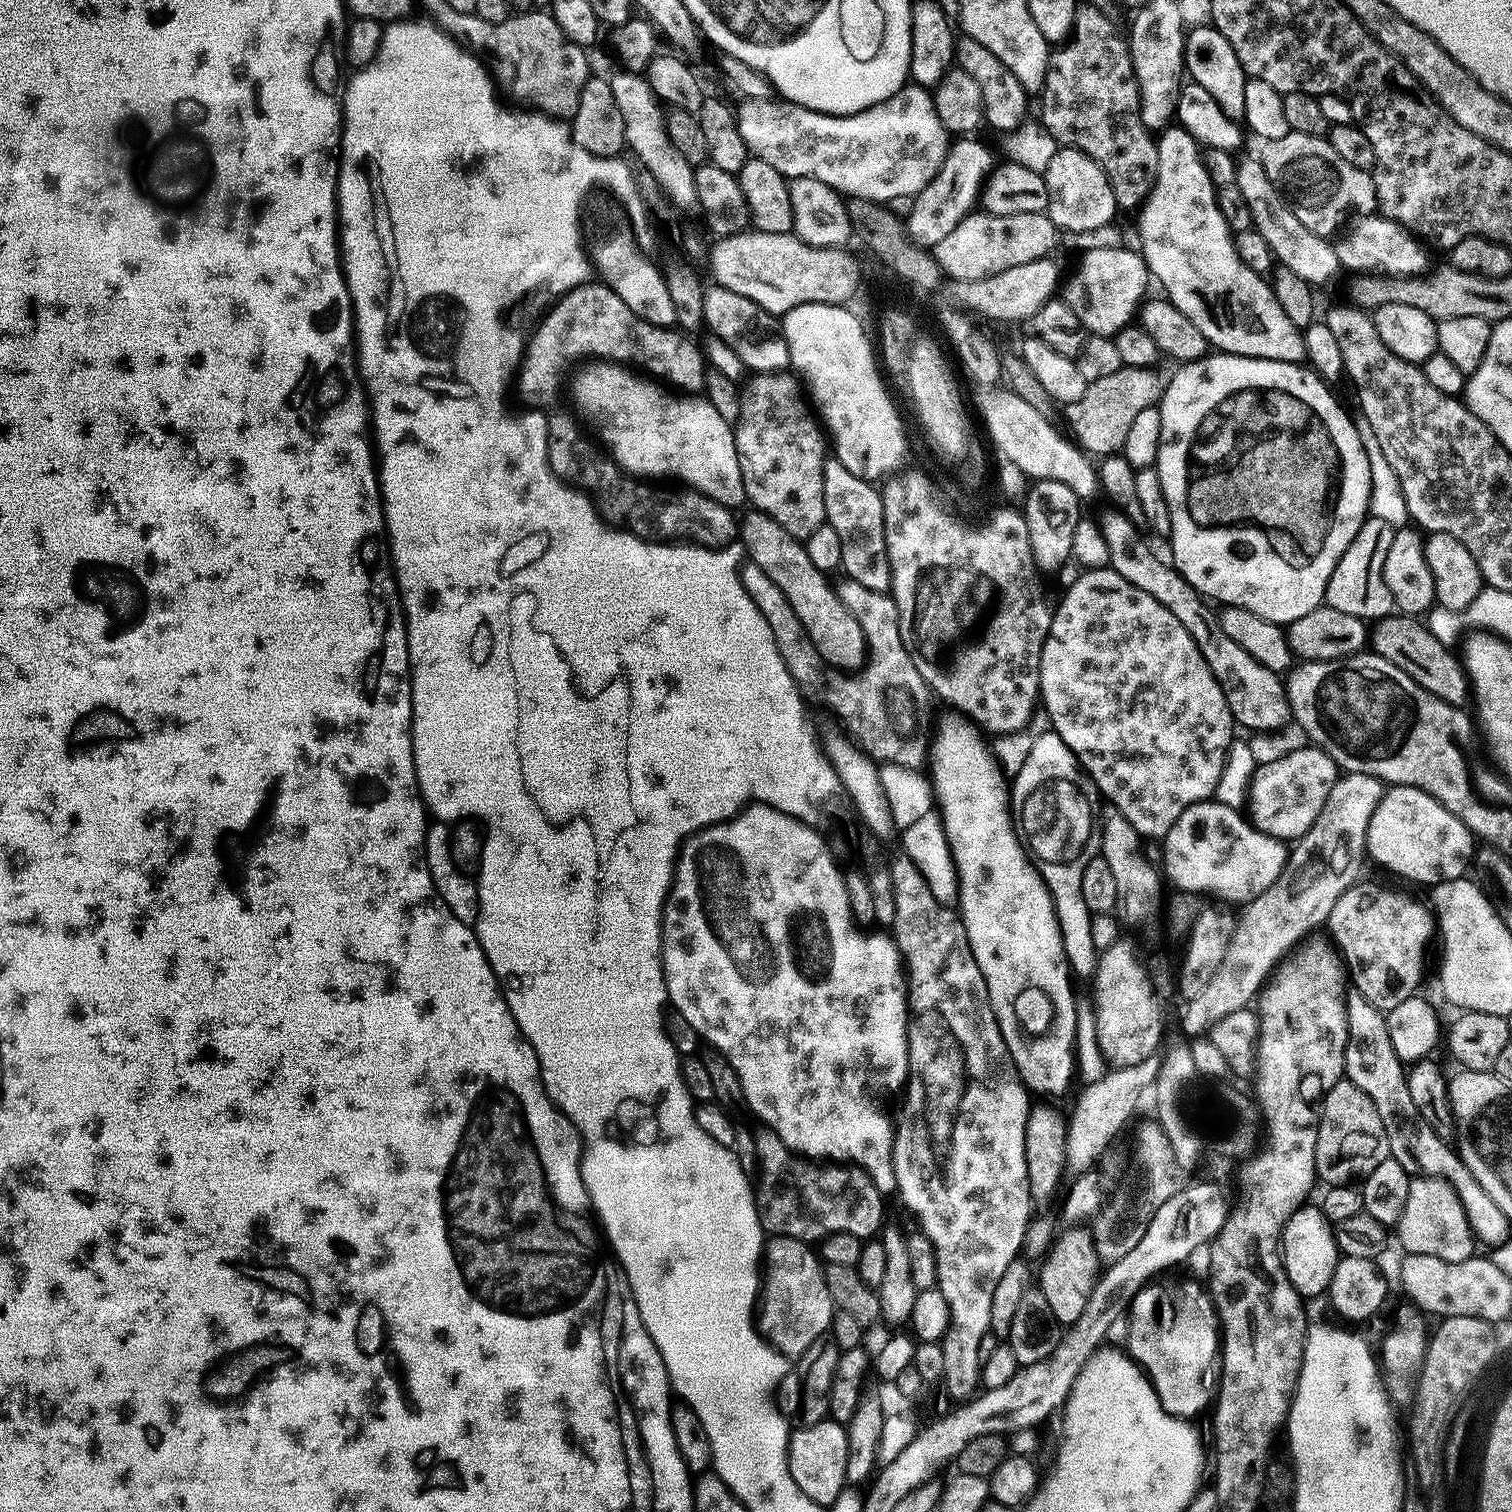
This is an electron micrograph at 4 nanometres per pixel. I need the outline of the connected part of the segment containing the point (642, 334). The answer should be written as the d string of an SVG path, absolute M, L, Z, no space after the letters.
M595 282L579 284L553 304L556 305L545 314L544 321L527 341L524 359L518 370L520 392L530 403L527 405L539 405L536 403L547 392L559 386L568 367L583 356L601 356L600 360L604 362L645 368L649 377L669 380L673 389L684 394L696 394L694 392L699 393L703 389L706 356L701 345L696 345L691 335L675 327L659 328L638 318L638 314L634 314L634 310L618 298L615 287L608 285L607 288Z

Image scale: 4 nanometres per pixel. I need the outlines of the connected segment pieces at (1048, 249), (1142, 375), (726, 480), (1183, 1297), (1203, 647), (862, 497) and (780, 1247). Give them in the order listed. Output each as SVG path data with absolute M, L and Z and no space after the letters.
M973 210L938 242L934 249L936 261L943 273L959 282L985 280L988 276L1002 274L1010 266L1026 266L1026 262L1043 260L1056 248L1056 224L1047 211L1034 214L990 214Z
M1125 366L1114 370L1114 374L1109 374L1106 378L1098 378L1093 384L1089 384L1086 394L1082 394L1078 402L1070 402L1062 408L1065 418L1068 419L1067 431L1071 439L1096 458L1119 453L1123 449L1126 433L1130 431L1135 416L1142 410L1153 407L1166 387L1165 381L1163 379L1160 381L1156 371L1155 367Z
M600 364L598 368L592 368L589 372L584 373L580 380L576 384L576 400L580 403L579 411L585 412L588 415L588 420L593 424L594 427L600 431L600 436L598 435L598 440L601 445L610 453L613 460L620 465L621 469L626 472L631 472L633 476L637 478L653 478L652 476L673 476L676 480L685 480L683 483L687 487L696 489L697 492L702 492L714 498L716 502L727 508L733 510L739 509L738 506L741 503L745 503L746 497L744 494L744 483L742 482L742 470L738 466L738 450L736 449L736 434L733 425L726 422L726 418L722 418L722 414L718 414L718 410L714 410L714 406L704 398L698 398L700 400L694 401L696 399L682 395L673 394L671 391L663 392L659 388L661 385L659 383L653 382L651 379L643 378L644 380L639 380L635 376L637 373L635 371L629 370L624 366L611 366L608 364Z
M1196 1284L1184 1289L1152 1287L1143 1287L1132 1299L1127 1351L1144 1369L1160 1404L1171 1416L1196 1418L1192 1416L1209 1411L1218 1387L1213 1372L1222 1348L1222 1332L1216 1308L1211 1295L1202 1288L1200 1292Z
M1111 510L1098 523L1110 546L1108 563L1113 572L1122 574L1126 582L1138 586L1138 590L1146 590L1150 598L1158 598L1182 626L1186 626L1186 634L1194 638L1202 658L1206 658L1206 666L1214 674L1218 686L1222 686L1222 694L1226 694L1226 702L1230 706L1230 714L1237 725L1249 728L1252 732L1276 732L1284 728L1292 720L1292 708L1288 704L1286 684L1277 673L1258 663L1253 656L1246 654L1238 642L1233 642L1226 630L1222 630L1220 617L1211 612L1209 601L1191 588L1184 577L1176 571L1171 563L1156 560L1156 556L1144 545L1141 529L1138 529L1116 510Z
M835 458L824 461L824 519L842 538L840 568L849 580L866 586L866 590L888 592L892 587L892 571L888 561L886 526L882 492L861 476L850 474Z
M771 1237L762 1253L762 1287L758 1292L758 1331L783 1356L799 1358L832 1326L834 1305L824 1277L825 1265L803 1240Z

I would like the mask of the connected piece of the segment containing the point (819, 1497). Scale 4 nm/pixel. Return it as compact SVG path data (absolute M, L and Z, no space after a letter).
M825 1418L817 1424L800 1426L788 1438L788 1469L798 1482L798 1490L814 1502L832 1505L846 1488L848 1429L838 1421Z

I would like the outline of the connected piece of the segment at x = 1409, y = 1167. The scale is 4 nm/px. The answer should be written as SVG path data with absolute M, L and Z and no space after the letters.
M1353 991L1351 995L1352 997L1349 999L1347 997L1346 1000L1348 1042L1344 1047L1344 1074L1351 1084L1358 1086L1358 1090L1362 1090L1362 1094L1366 1094L1366 1098L1370 1098L1370 1102L1374 1102L1374 1110L1378 1110L1378 1115L1382 1117L1382 1126L1386 1130L1389 1157L1396 1160L1398 1166L1402 1166L1413 1177L1436 1176L1439 1180L1446 1181L1454 1190L1454 1194L1458 1194L1458 1198L1466 1210L1466 1218L1472 1227L1473 1237L1481 1245L1489 1244L1489 1249L1495 1250L1510 1239L1510 1232L1508 1232L1510 1222L1506 1218L1506 1214L1502 1214L1502 1210L1498 1210L1498 1202L1494 1202L1494 1198L1490 1198L1490 1194L1486 1194L1486 1190L1482 1190L1482 1186L1478 1186L1474 1174L1470 1174L1466 1162L1462 1162L1456 1148L1449 1141L1440 1140L1438 1134L1434 1134L1434 1130L1430 1130L1426 1118L1422 1118L1422 1114L1418 1114L1418 1106L1414 1106L1414 1098L1410 1098L1410 1086L1405 1065L1394 1054L1394 1048L1390 1046L1388 1021L1385 1013L1370 1002L1366 1002L1366 998L1360 992Z

